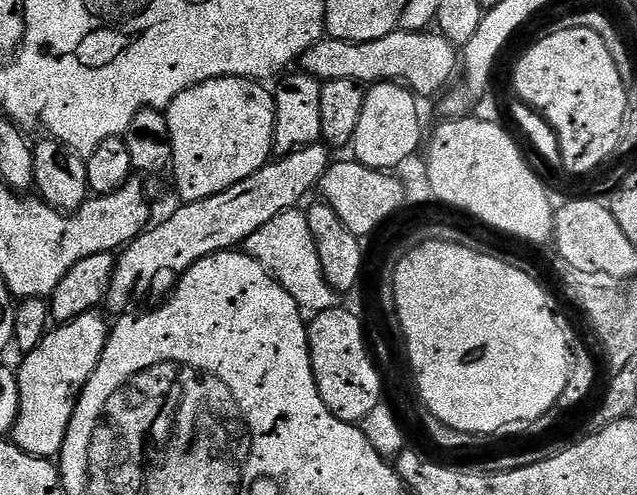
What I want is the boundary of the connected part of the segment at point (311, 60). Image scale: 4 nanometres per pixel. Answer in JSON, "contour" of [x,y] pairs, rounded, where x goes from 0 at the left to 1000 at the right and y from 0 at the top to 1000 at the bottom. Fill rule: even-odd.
{"contour":[[[619,63],[601,79],[534,83],[520,73],[498,83],[469,119],[471,137],[499,164],[551,160],[568,176],[593,166],[622,166],[641,174],[662,198],[706,178],[705,162],[721,147],[721,99],[691,63],[631,67]],[[705,172],[705,174],[703,174]],[[692,180],[692,182],[691,182]]]}

